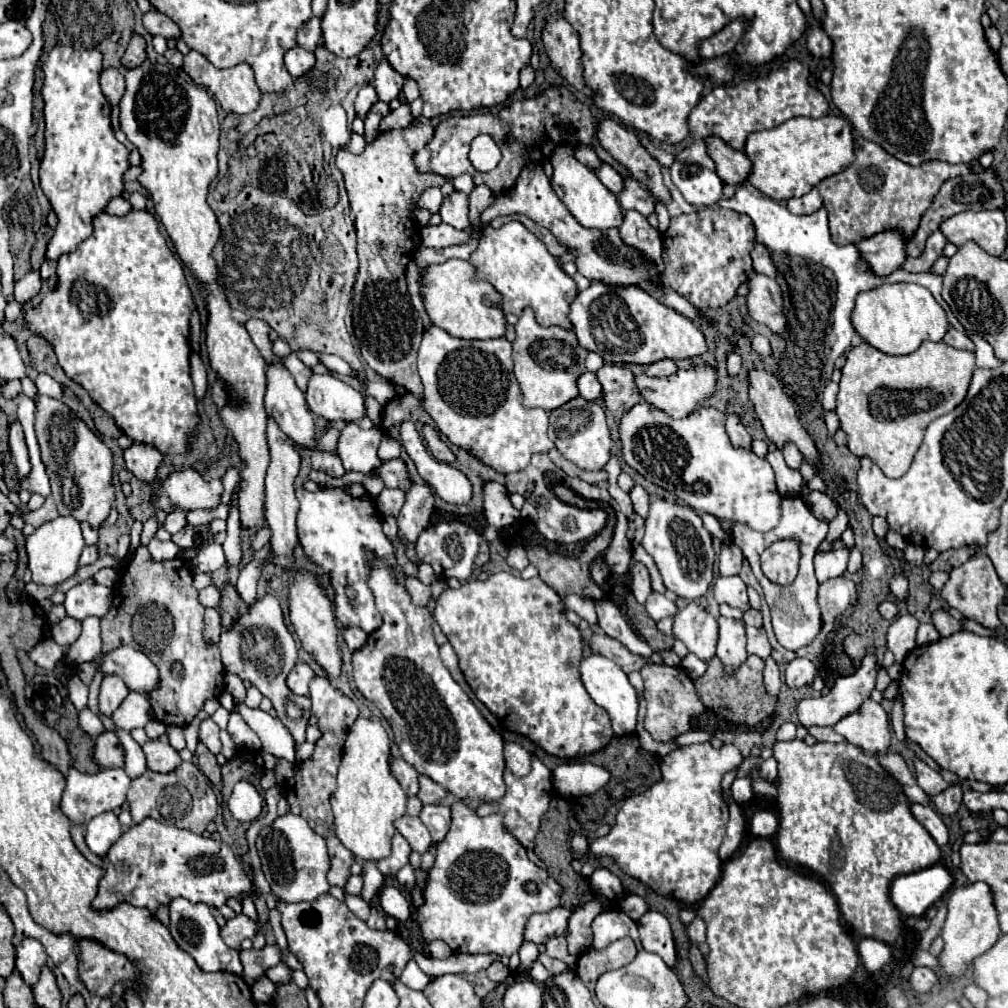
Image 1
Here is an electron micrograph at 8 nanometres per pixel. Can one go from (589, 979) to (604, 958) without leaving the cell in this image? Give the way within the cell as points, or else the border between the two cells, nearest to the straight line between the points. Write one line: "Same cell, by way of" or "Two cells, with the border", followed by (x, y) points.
Same cell, by way of (590, 964)

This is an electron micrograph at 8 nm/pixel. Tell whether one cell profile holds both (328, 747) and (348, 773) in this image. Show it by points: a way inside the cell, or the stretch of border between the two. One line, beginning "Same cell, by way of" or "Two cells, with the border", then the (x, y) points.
Two cells, with the border (353, 853), (336, 836), (330, 798), (337, 788), (337, 775), (349, 727), (360, 716)

